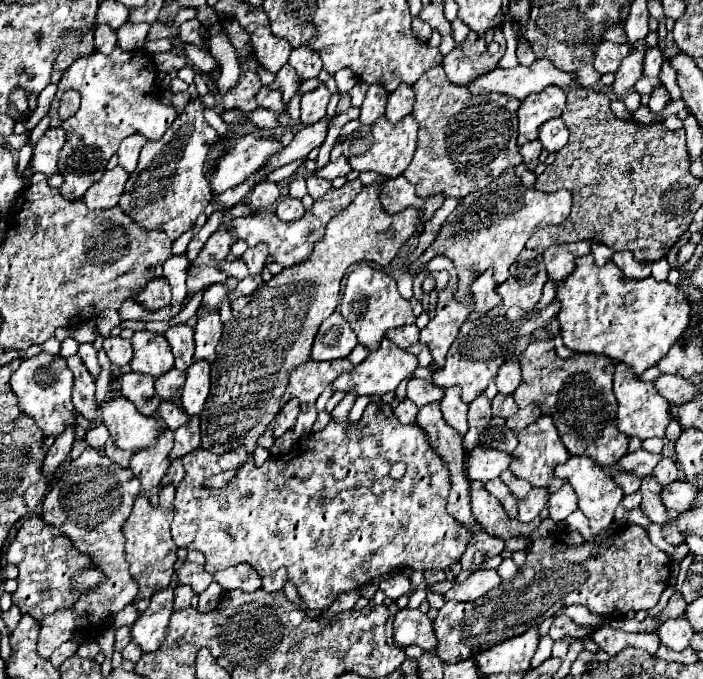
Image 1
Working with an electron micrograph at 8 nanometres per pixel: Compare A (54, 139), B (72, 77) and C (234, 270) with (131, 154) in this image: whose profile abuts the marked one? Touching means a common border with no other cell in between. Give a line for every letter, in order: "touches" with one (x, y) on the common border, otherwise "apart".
A: apart
B: touches (130, 135)
C: apart

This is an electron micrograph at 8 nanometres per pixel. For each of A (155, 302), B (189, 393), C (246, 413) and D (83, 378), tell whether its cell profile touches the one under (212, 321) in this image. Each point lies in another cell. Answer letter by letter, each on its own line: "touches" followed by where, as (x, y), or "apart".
A: apart
B: touches (202, 359)
C: touches (217, 343)
D: apart

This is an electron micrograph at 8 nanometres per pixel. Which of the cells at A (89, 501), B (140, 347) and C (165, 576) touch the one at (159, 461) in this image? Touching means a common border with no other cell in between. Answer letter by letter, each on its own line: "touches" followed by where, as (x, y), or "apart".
A: touches (136, 478)
B: apart
C: touches (149, 500)

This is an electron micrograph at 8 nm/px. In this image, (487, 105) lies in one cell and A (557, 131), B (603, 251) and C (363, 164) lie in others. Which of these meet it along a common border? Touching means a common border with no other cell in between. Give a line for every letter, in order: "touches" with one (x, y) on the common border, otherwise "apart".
A: apart
B: apart
C: touches (416, 141)

